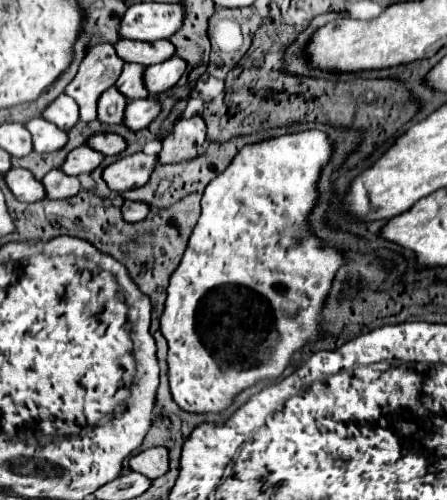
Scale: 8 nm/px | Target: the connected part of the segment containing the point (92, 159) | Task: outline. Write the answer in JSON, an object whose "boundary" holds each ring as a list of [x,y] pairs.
{"boundary":[[[85,145],[85,147],[77,147],[75,151],[71,151],[61,169],[67,175],[91,173],[91,171],[95,171],[101,165],[103,159],[105,159],[105,155],[101,151],[95,151],[95,149],[91,149],[91,147]]]}

